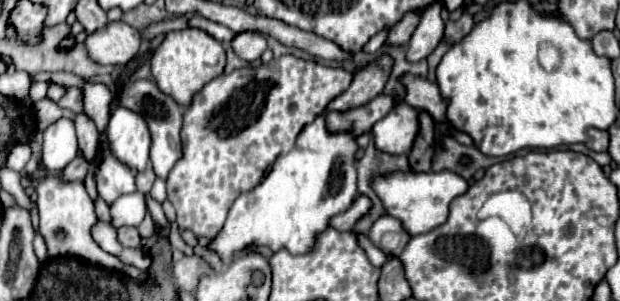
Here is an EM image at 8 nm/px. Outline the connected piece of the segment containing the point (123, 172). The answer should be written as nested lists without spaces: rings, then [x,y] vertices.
[[[104,155],[96,175],[96,183],[100,199],[112,205],[118,197],[136,191],[136,173],[128,165],[120,163],[114,155]]]

